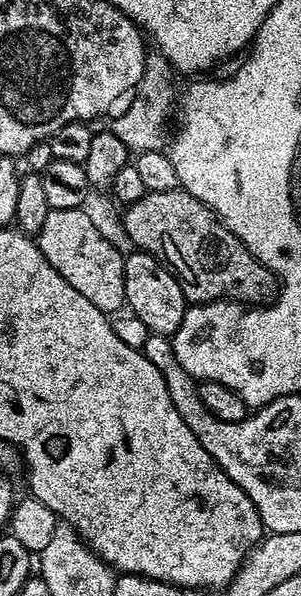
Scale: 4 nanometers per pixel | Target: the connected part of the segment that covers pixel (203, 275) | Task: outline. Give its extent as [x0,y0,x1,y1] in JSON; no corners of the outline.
[124,189,278,305]

